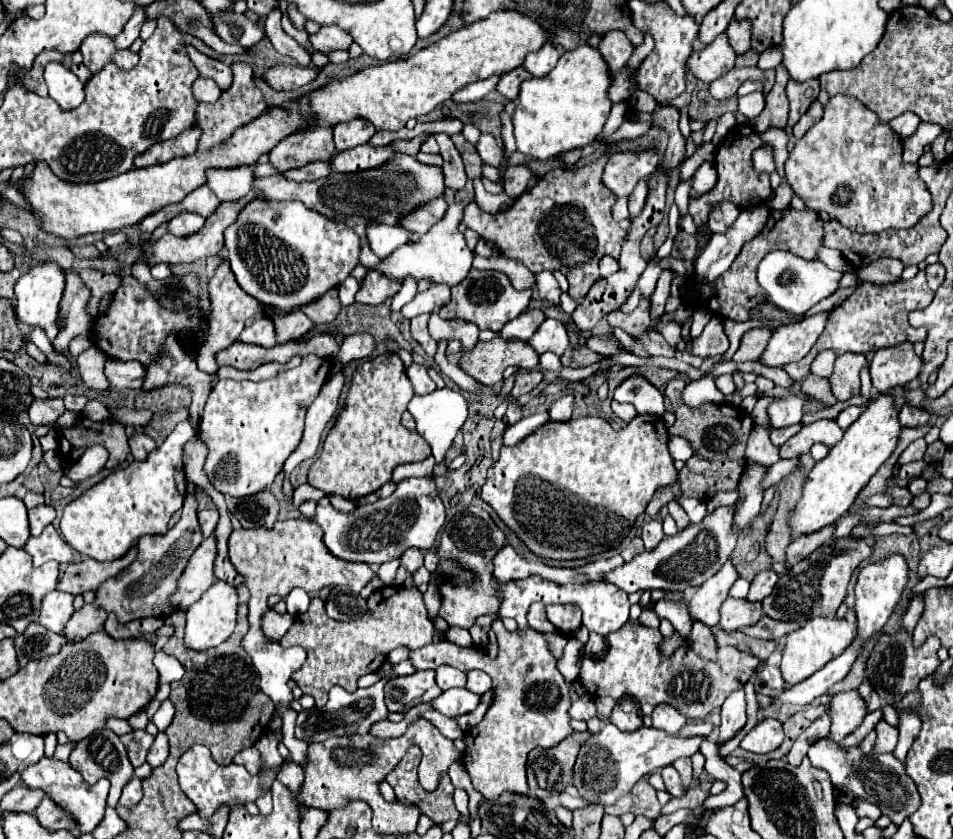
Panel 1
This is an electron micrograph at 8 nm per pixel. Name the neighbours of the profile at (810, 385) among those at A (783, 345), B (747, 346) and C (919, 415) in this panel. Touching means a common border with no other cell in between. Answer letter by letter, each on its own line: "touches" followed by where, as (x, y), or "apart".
A: apart
B: apart
C: apart

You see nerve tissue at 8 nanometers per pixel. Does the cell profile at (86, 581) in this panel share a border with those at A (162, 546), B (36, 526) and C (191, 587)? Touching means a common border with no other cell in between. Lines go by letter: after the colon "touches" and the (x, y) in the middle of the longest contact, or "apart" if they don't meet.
A: touches (120, 570)
B: apart
C: apart

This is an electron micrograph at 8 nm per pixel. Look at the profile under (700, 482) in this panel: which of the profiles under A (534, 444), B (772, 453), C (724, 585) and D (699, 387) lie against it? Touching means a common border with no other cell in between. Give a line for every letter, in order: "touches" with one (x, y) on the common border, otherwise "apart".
A: touches (661, 488)
B: touches (746, 444)
C: apart
D: touches (700, 404)

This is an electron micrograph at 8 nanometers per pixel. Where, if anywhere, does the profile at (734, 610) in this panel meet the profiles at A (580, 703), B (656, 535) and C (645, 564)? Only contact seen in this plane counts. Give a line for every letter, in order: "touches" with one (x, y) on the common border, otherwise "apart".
A: apart
B: apart
C: apart

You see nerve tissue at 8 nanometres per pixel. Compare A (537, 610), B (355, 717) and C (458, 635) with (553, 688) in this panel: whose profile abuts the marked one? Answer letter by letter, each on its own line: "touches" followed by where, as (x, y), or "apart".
A: touches (536, 629)
B: touches (412, 664)
C: touches (456, 642)

